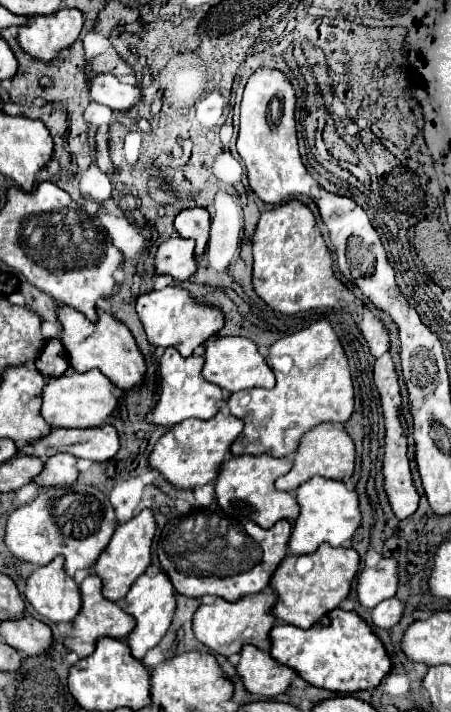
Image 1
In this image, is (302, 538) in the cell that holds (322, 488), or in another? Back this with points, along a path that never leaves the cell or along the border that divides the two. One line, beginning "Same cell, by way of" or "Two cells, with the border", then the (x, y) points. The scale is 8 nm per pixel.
Same cell, by way of (317, 518), (301, 537)

